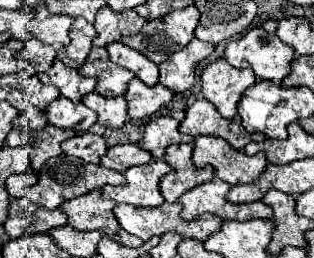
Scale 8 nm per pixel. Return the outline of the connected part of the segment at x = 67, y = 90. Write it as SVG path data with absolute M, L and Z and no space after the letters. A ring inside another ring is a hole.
M54 59L52 67L44 73L38 73L38 79L46 85L54 85L60 89L64 97L68 97L74 103L80 103L82 97L90 91L94 91L96 79L94 77L84 77L78 73L78 69L66 67L60 59Z

